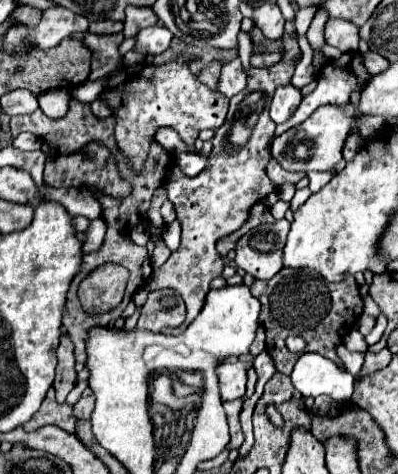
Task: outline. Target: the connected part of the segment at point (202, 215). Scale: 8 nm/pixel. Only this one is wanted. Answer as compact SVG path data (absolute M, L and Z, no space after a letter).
M242 30L238 34L238 54L248 74L248 84L240 94L236 94L230 100L226 122L216 130L212 138L214 148L210 152L208 166L194 178L174 170L166 180L168 200L174 204L176 216L182 222L182 240L180 240L180 248L172 252L170 258L152 272L148 286L150 290L172 288L180 292L180 296L186 302L187 319L180 327L163 328L160 332L165 334L182 332L188 327L190 320L196 318L196 314L202 310L204 298L210 290L210 282L216 276L220 276L224 268L224 262L220 254L216 254L216 246L214 246L216 240L222 236L222 232L238 230L248 218L250 206L262 200L266 194L274 192L274 186L266 176L266 162L270 158L268 142L276 130L276 124L268 116L268 106L276 88L290 84L294 66L282 62L268 68L250 66L252 42L250 42L250 34Z

